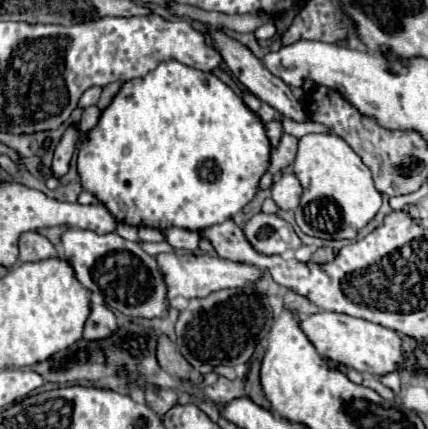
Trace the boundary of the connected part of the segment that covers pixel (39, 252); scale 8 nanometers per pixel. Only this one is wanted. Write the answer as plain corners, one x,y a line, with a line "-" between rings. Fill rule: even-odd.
25,232
19,238
19,260
21,262
39,262
47,258
55,258
59,252
55,246
37,232

